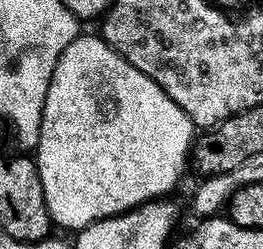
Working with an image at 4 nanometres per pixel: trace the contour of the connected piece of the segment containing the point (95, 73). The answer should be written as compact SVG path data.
M80 34L76 36L69 46L61 54L57 66L53 70L53 78L49 82L49 90L45 94L45 106L41 114L41 130L39 131L39 147L34 149L33 159L36 166L39 167L41 174L41 186L45 190L45 206L51 215L52 225L63 228L75 228L82 230L88 228L90 224L96 224L99 220L104 220L110 216L120 216L123 212L129 212L132 208L137 208L149 200L157 200L171 194L171 191L179 184L179 179L183 176L183 171L189 168L189 157L191 155L191 146L193 143L193 125L190 118L153 82L153 78L146 76L137 66L133 66L117 50L113 50L104 42L102 35L86 36Z

